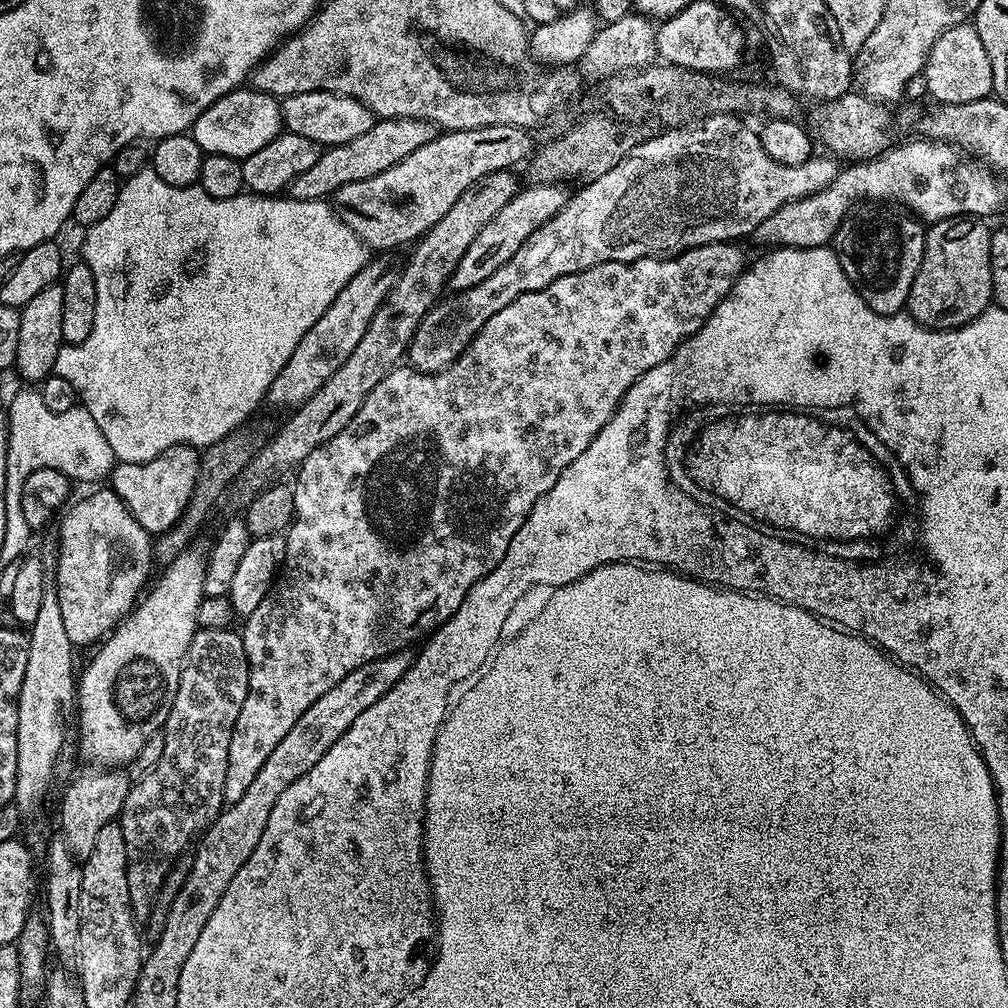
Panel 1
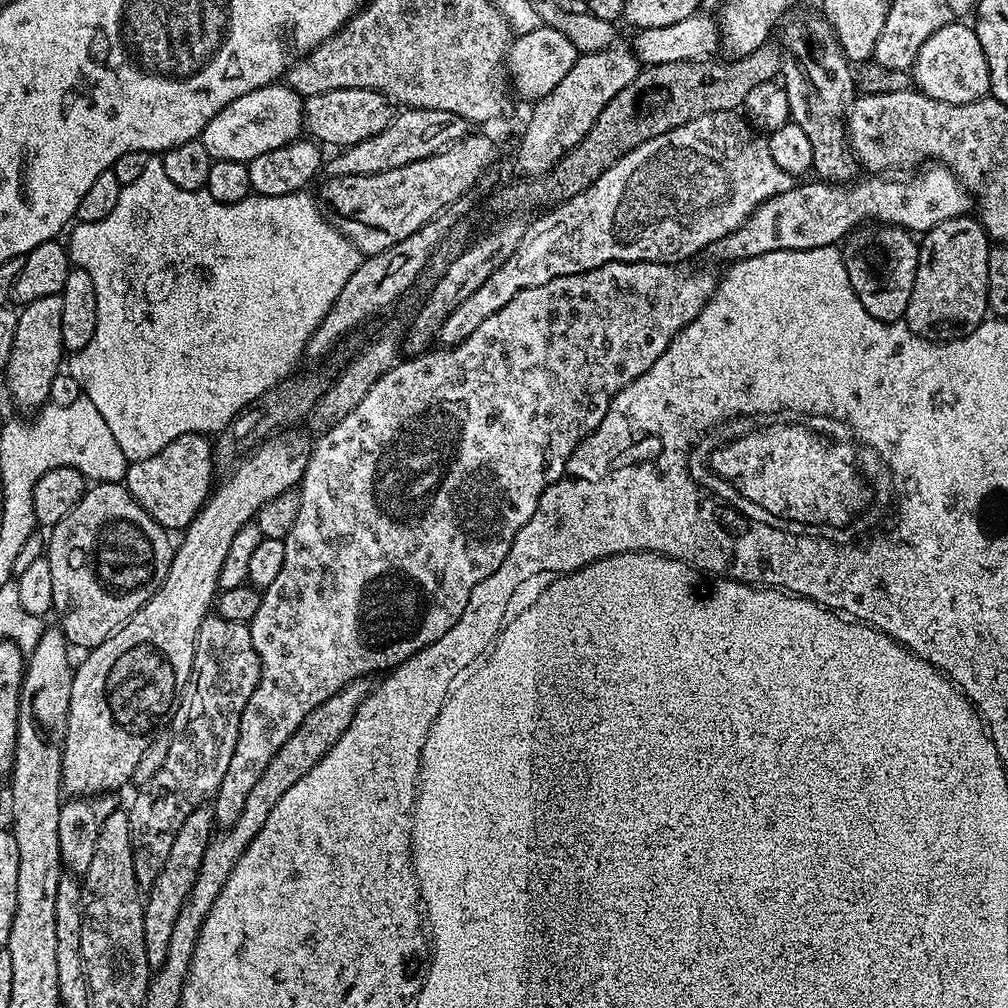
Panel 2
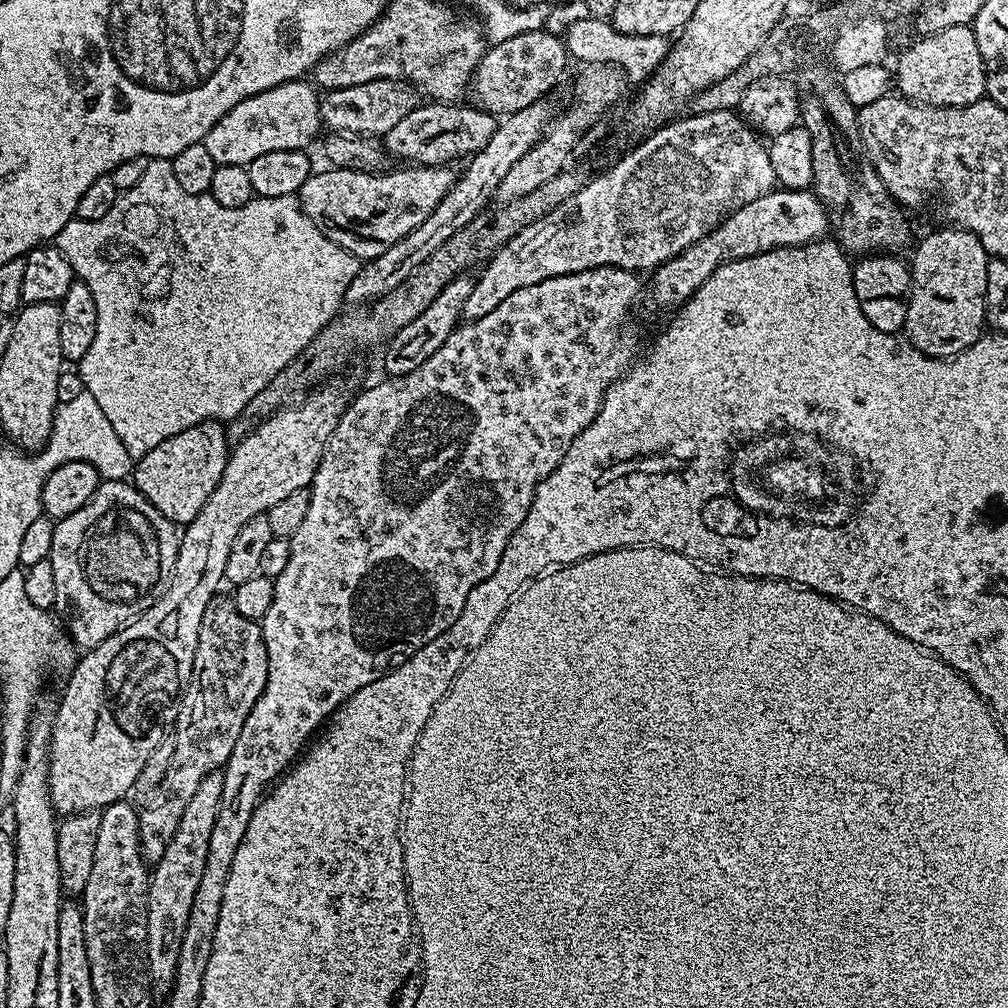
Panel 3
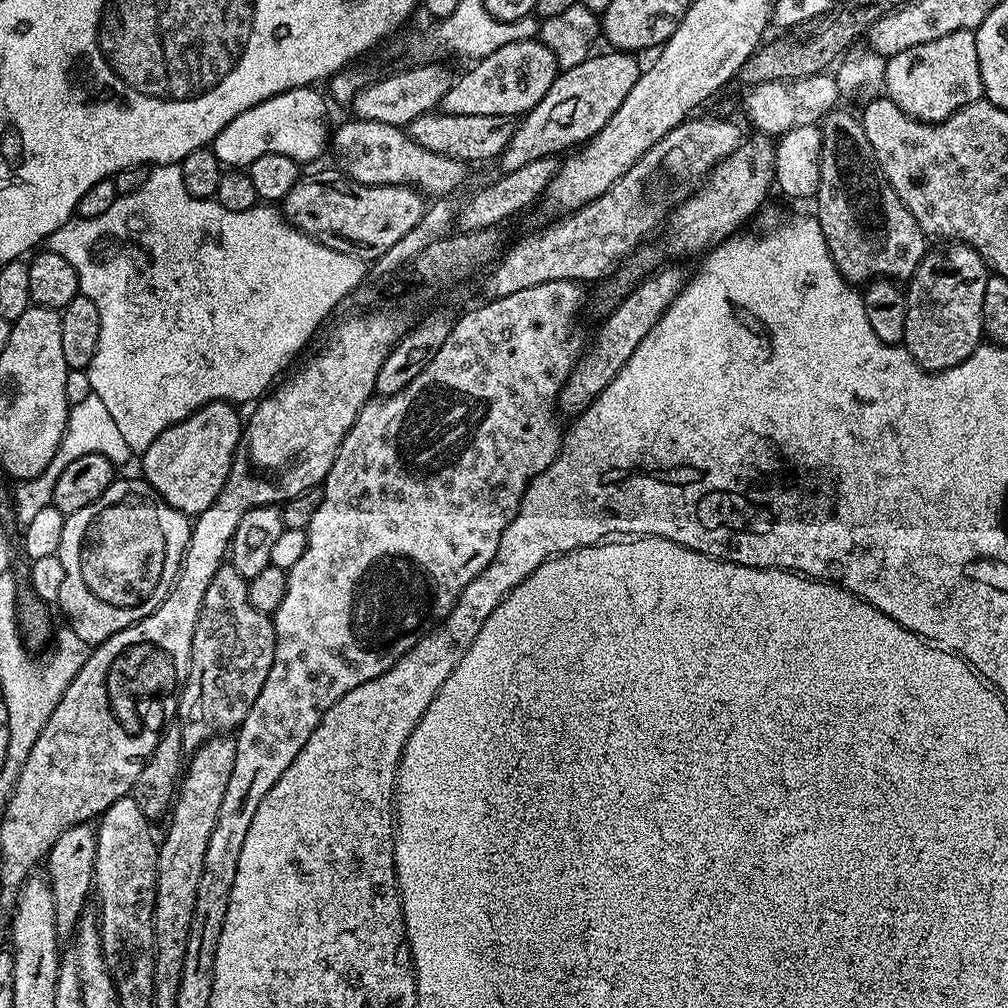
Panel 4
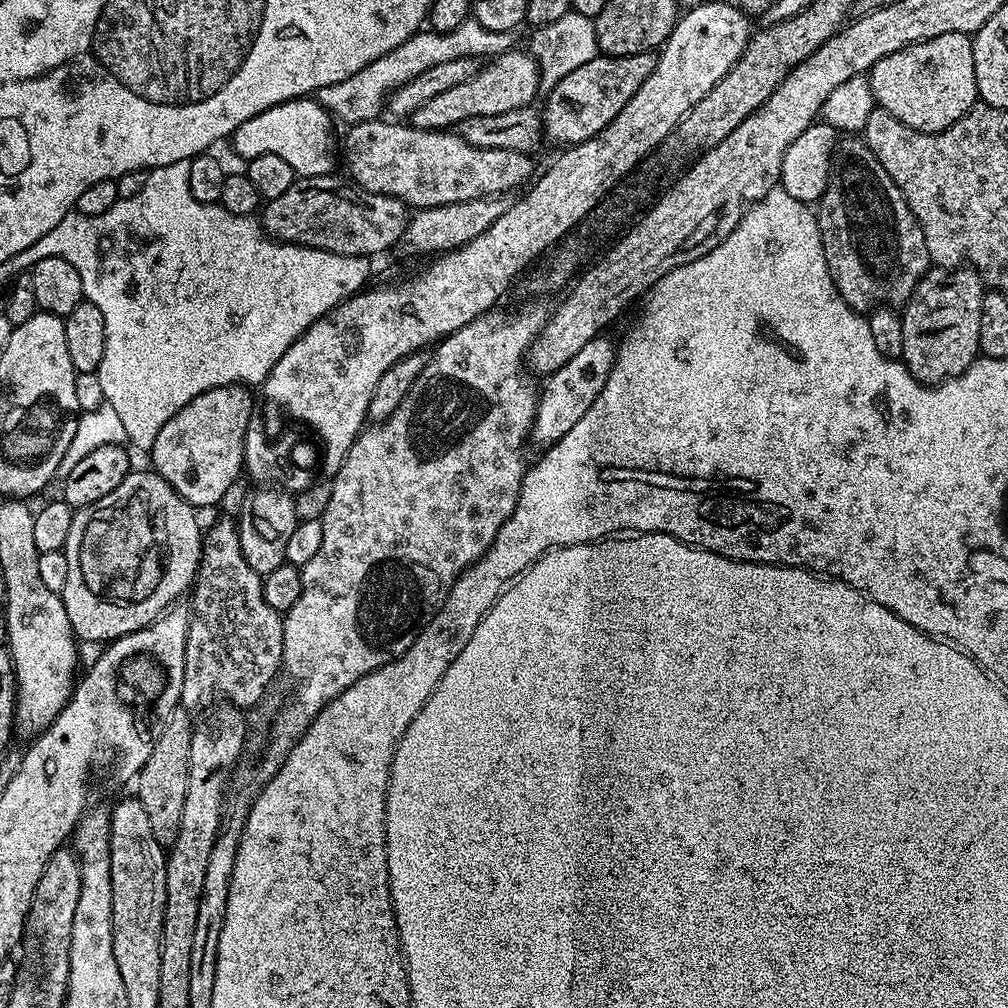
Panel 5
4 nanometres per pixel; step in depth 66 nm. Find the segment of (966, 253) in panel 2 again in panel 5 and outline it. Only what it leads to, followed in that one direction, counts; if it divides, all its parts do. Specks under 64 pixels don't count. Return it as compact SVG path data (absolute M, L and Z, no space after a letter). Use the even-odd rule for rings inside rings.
M929 267L902 308L902 359L914 379L941 384L961 376L978 359L978 322L985 291L986 285L974 268Z

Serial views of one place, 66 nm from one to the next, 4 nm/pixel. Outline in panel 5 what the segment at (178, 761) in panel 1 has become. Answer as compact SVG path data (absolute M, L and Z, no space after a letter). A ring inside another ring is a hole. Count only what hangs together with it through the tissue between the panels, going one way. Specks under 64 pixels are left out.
M235 519L220 520L202 536L200 566L190 589L190 615L184 655L184 696L196 700L207 692L225 696L229 705L249 710L264 696L284 662L284 617L264 600L262 577L246 562L240 545L240 530Z

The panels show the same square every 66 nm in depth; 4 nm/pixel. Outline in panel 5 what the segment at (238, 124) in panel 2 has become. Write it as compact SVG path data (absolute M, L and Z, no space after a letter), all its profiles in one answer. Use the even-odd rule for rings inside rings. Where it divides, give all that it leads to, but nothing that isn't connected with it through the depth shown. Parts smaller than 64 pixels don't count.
M315 98L287 100L278 106L270 106L270 110L262 110L262 114L254 114L254 118L246 118L236 127L230 137L230 145L241 156L244 162L258 158L258 154L278 154L292 167L297 177L326 176L333 171L332 163L338 160L338 140L332 137L333 117L317 102Z

